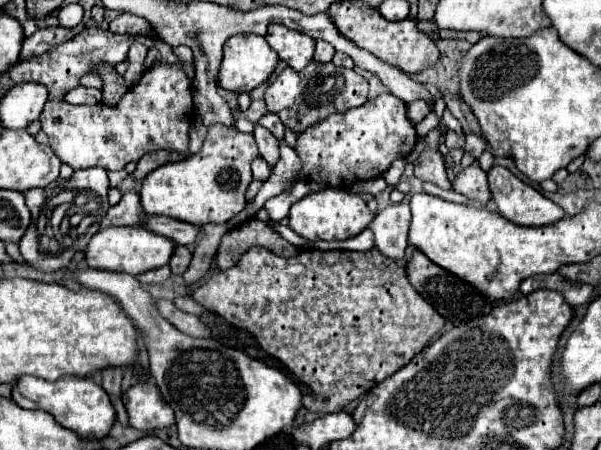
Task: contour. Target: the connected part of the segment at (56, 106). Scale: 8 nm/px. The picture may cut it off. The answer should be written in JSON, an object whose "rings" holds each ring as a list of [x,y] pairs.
{"rings":[[[156,63],[142,79],[128,89],[118,105],[70,105],[66,101],[46,101],[40,115],[42,131],[50,139],[52,151],[58,159],[74,171],[88,167],[104,167],[120,171],[126,163],[140,159],[144,153],[158,149],[172,149],[188,155],[188,129],[192,105],[192,81],[178,63]]]}

